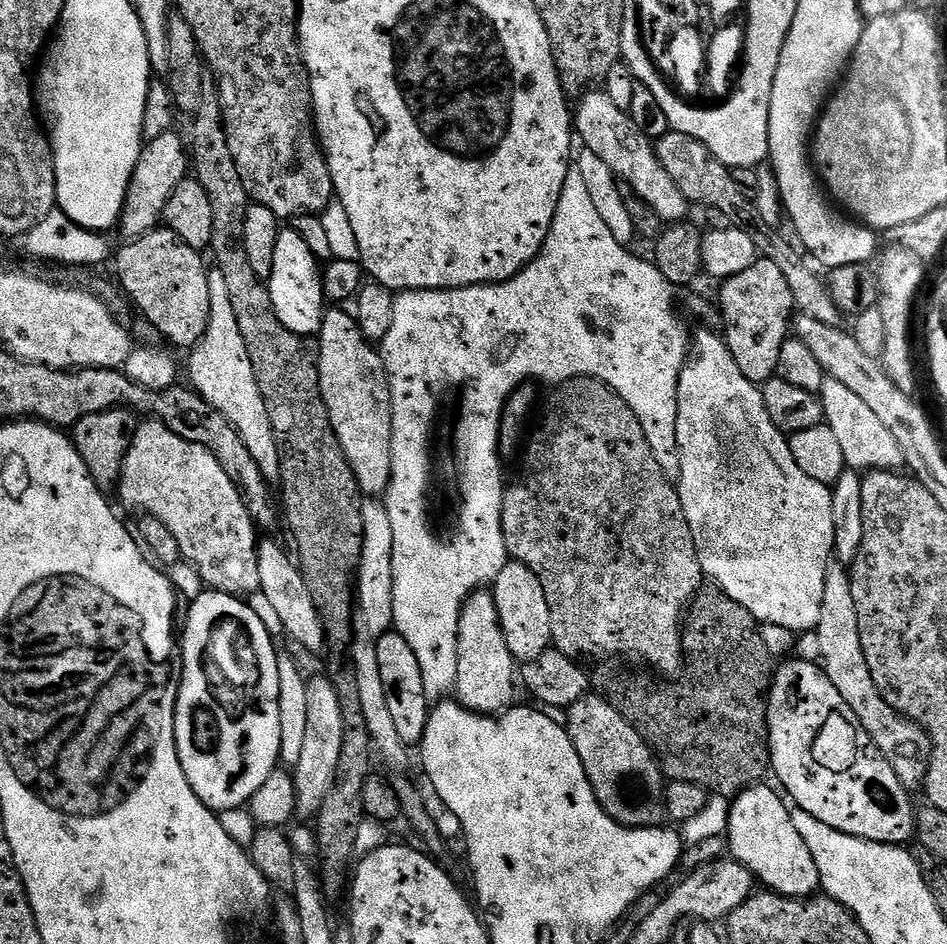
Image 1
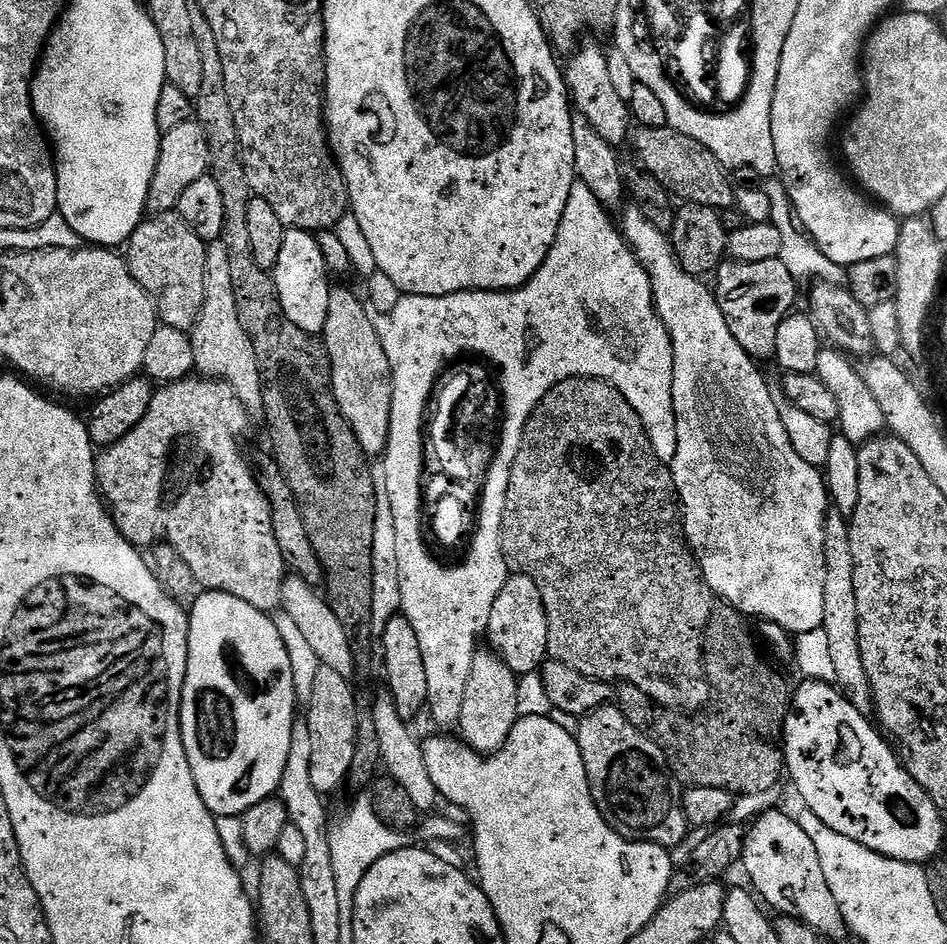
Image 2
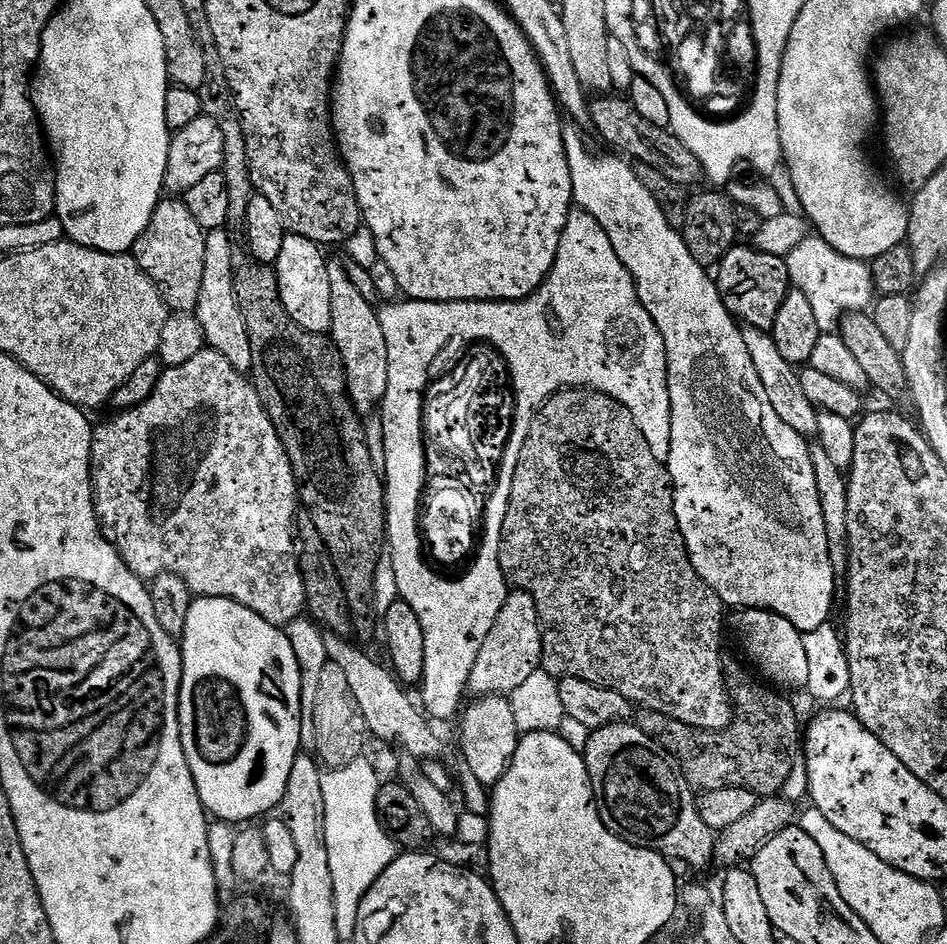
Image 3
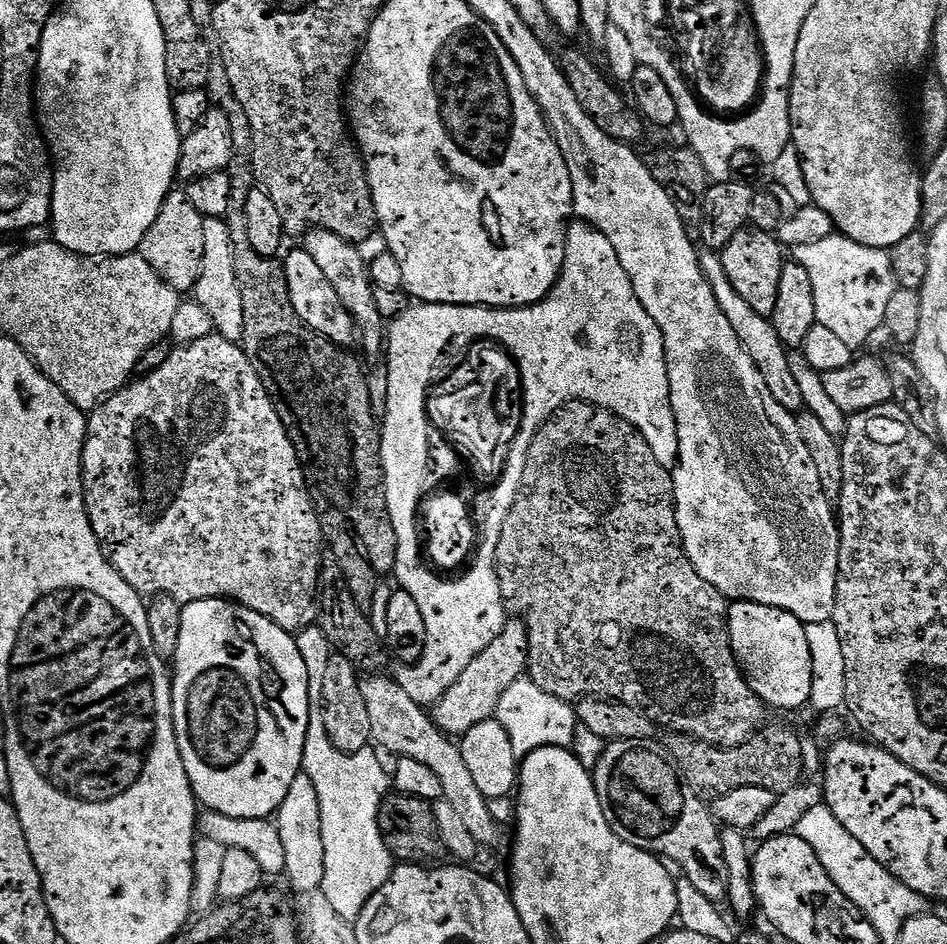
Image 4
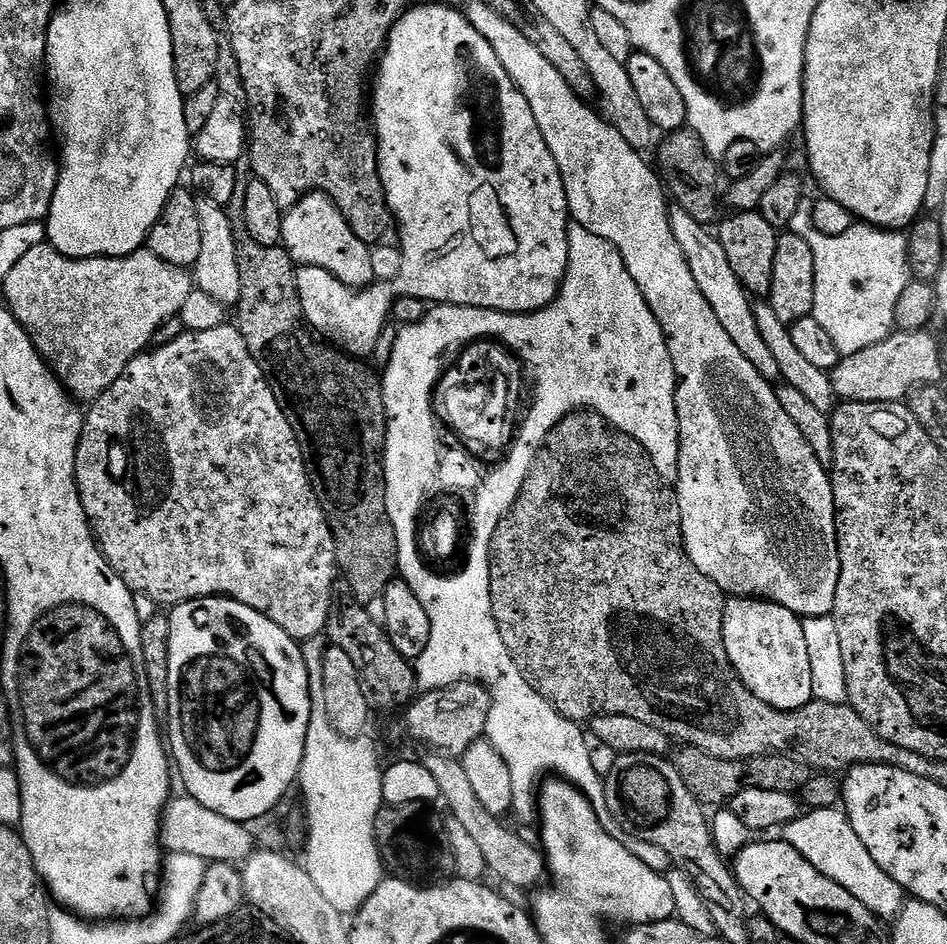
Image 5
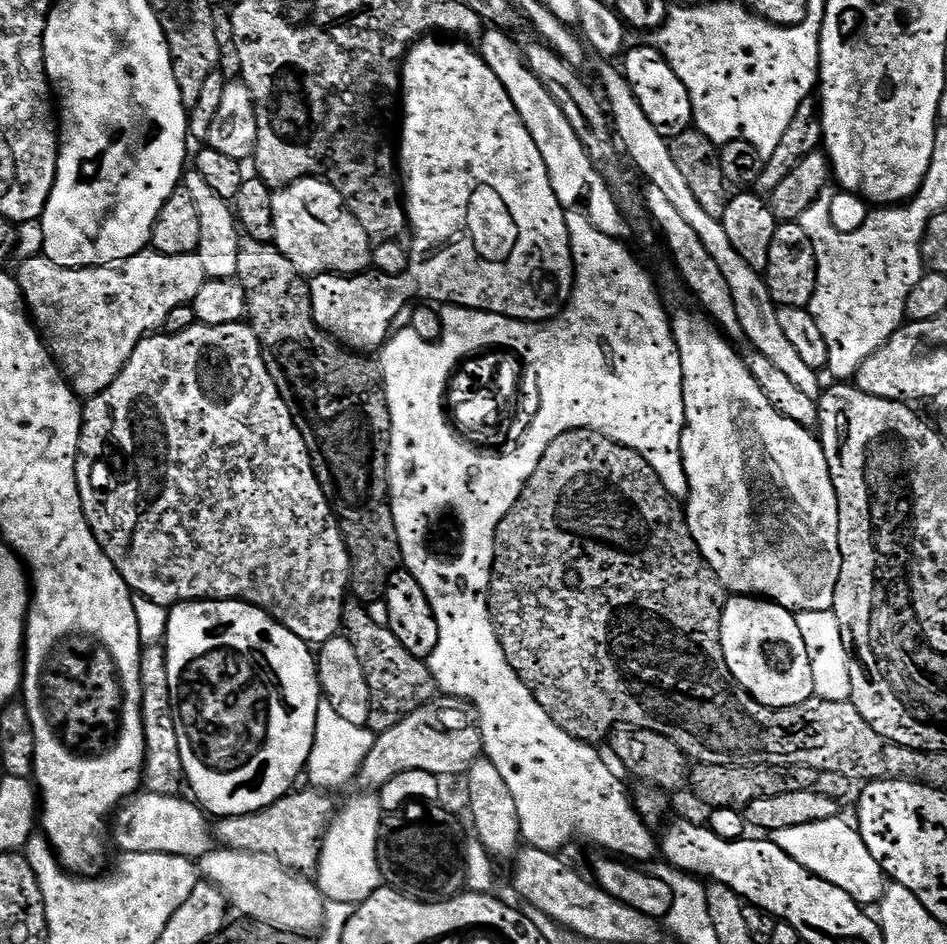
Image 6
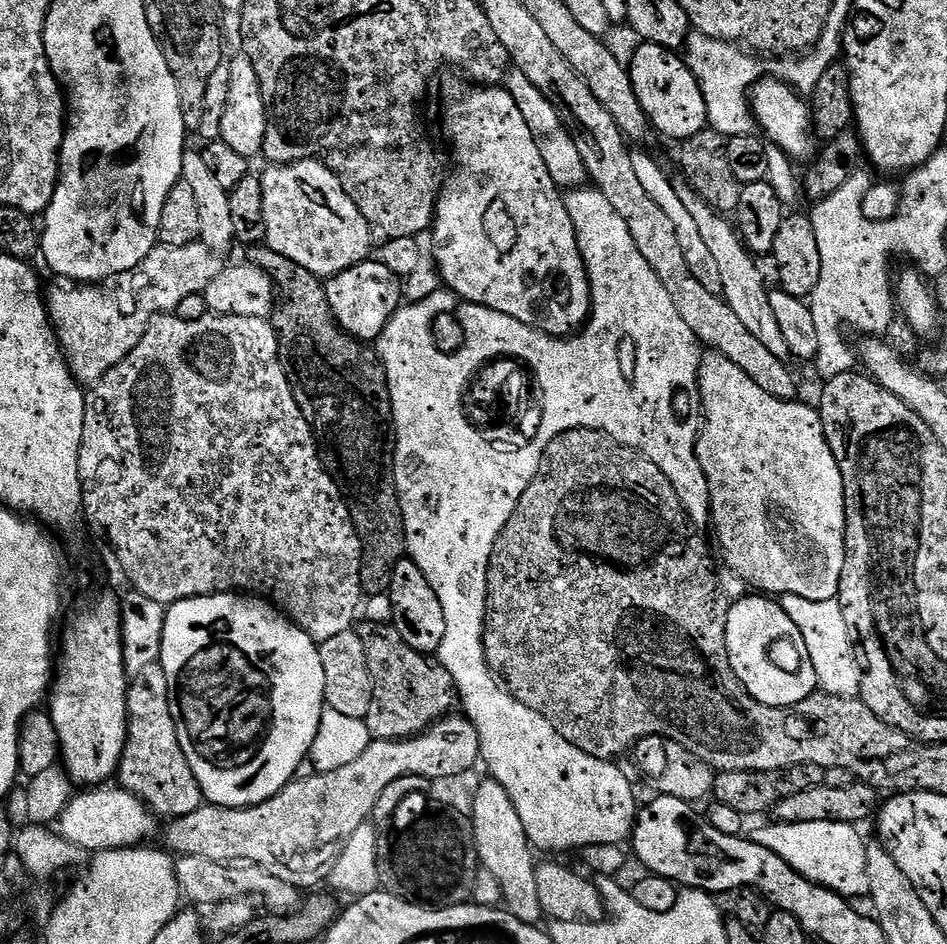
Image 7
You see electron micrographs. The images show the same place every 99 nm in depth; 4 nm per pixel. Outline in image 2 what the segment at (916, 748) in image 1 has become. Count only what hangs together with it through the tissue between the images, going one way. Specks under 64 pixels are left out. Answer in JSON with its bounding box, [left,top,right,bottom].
[823,510,874,714]

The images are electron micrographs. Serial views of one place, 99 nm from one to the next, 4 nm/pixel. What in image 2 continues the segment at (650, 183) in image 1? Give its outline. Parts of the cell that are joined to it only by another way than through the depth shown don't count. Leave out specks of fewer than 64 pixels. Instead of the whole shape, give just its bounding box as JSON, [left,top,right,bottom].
[566,43,634,146]

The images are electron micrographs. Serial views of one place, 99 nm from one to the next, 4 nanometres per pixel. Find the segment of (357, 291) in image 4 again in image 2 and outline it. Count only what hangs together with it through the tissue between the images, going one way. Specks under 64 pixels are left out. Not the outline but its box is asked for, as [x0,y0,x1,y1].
[322,286,392,458]

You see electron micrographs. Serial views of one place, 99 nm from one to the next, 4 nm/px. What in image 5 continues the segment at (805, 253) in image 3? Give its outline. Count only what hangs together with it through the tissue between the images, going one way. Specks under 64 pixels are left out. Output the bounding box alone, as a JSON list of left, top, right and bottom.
[794,210,914,357]

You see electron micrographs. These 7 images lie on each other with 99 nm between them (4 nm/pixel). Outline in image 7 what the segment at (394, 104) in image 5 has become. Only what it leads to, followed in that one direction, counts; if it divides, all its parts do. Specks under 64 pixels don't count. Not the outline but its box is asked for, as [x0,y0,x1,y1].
[325,80,592,342]

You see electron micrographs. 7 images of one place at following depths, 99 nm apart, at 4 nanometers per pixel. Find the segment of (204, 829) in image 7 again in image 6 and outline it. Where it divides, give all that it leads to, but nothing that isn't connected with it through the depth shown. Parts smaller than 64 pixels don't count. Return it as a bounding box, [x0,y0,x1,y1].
[214,698,484,874]

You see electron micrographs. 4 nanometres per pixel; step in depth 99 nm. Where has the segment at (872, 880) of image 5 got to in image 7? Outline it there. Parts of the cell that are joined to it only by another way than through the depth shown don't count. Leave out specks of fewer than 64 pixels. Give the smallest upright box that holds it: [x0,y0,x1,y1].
[750,822,869,898]

